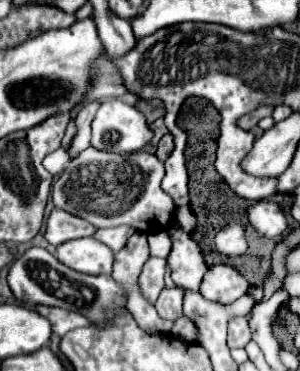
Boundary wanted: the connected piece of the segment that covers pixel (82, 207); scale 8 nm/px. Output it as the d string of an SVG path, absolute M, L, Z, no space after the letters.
M88 148L72 158L62 176L54 182L52 202L56 208L76 214L98 228L126 224L148 234L168 228L174 216L172 198L160 188L162 176L164 164L154 154L112 154Z

